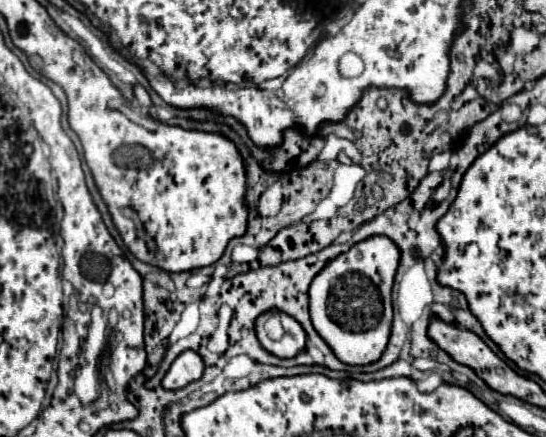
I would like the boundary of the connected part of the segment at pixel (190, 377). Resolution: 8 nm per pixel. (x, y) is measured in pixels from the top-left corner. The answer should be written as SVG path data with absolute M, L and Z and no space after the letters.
M183 351L173 361L167 375L163 377L163 387L165 389L181 389L181 387L189 385L191 381L201 379L203 369L205 369L205 365L195 351Z

